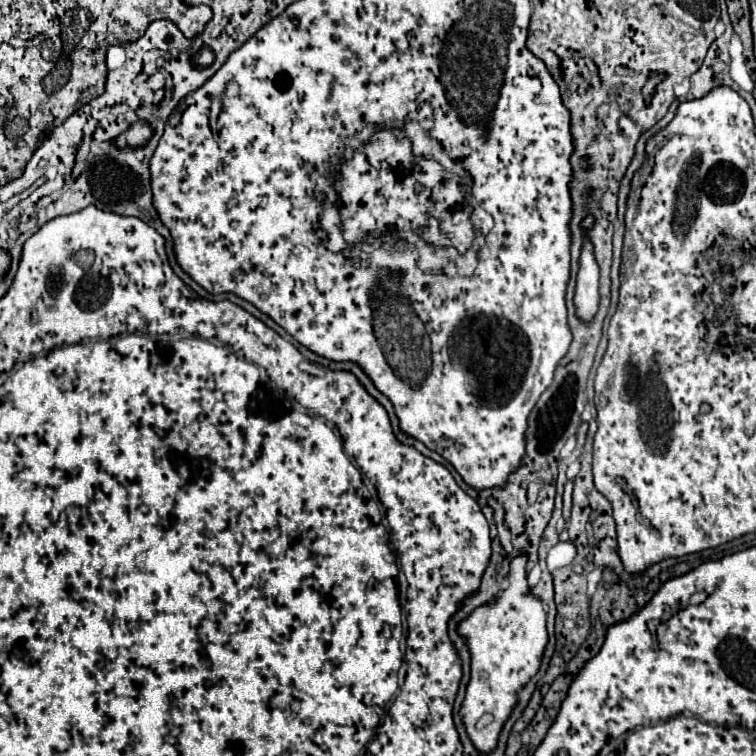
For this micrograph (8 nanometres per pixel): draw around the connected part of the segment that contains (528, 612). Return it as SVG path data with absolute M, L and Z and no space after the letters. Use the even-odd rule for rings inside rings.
M519 553L511 559L511 569L505 579L505 589L489 603L479 605L467 619L457 625L457 633L465 639L471 653L471 679L461 705L461 719L473 747L487 755L497 747L499 731L517 705L517 693L541 667L541 657L549 641L545 603L531 595L527 581L527 555ZM483 713L491 713L495 721L479 733L473 725Z

